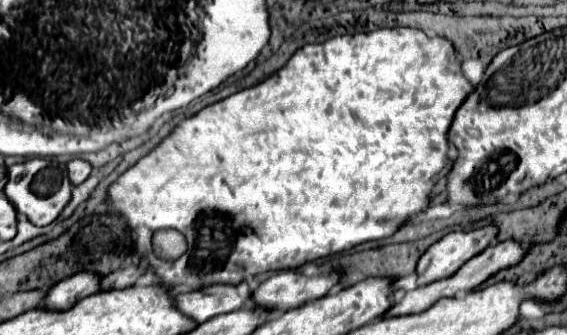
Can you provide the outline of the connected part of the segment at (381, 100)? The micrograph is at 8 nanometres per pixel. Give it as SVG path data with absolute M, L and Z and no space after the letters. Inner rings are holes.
M378 28L364 34L334 36L320 44L306 44L292 54L286 66L276 70L264 82L252 88L244 88L216 104L206 106L196 116L182 120L148 156L138 160L110 186L108 212L118 212L126 218L130 230L136 234L136 252L148 260L150 268L154 268L154 272L160 276L160 282L166 286L198 290L210 284L238 284L246 274L254 276L268 270L298 268L316 258L348 250L360 242L388 238L414 214L420 214L428 206L434 188L432 178L440 174L448 164L446 152L450 124L456 110L460 108L460 104L464 104L470 92L474 92L474 86L464 78L452 42L440 36L430 38L422 30ZM160 228L176 228L184 234L184 238L188 240L188 250L180 258L160 262L160 258L154 256L152 234Z

